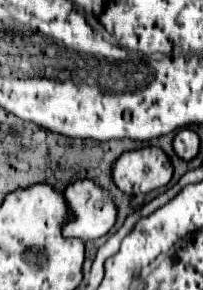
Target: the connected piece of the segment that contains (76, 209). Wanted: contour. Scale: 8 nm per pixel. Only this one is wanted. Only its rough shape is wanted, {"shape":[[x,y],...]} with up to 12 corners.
{"shape":[[88,179],[68,185],[64,237],[92,241],[116,223],[116,207]]}

